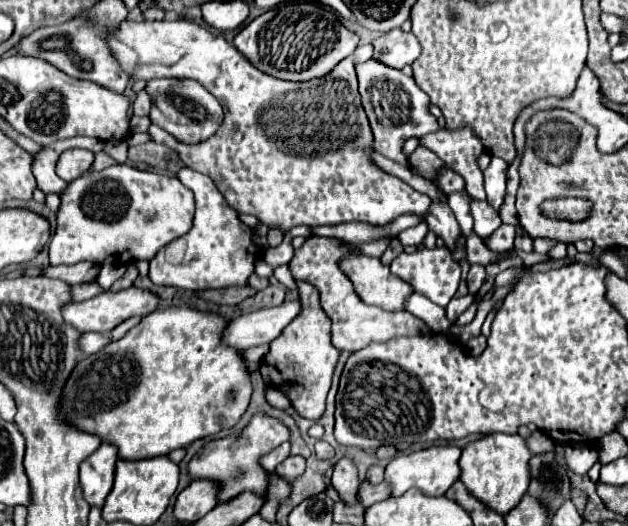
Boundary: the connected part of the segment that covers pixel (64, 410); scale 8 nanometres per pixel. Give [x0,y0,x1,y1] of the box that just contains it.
[58,307,252,461]

